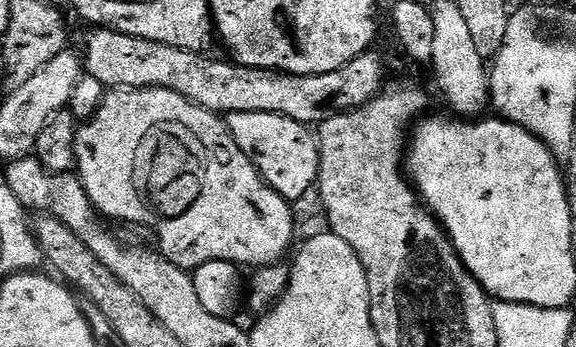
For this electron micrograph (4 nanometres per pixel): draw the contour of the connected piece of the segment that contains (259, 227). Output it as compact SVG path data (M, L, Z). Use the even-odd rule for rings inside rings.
M163 87L111 90L102 100L98 112L79 126L74 142L74 162L76 174L82 180L82 184L86 187L87 193L90 194L94 206L98 208L99 212L107 220L123 219L126 223L143 223L144 226L151 227L158 234L159 245L157 244L157 246L160 248L161 254L165 255L167 261L178 267L193 269L212 261L224 261L225 263L239 264L243 268L257 269L285 260L286 250L290 246L292 246L291 248L295 246L296 218L294 219L294 211L290 208L293 207L291 200L276 193L276 189L272 189L263 181L254 162L242 152L240 145L236 145L229 126L219 116L208 109L196 106L184 97L180 97L180 93L175 91L169 91Z

